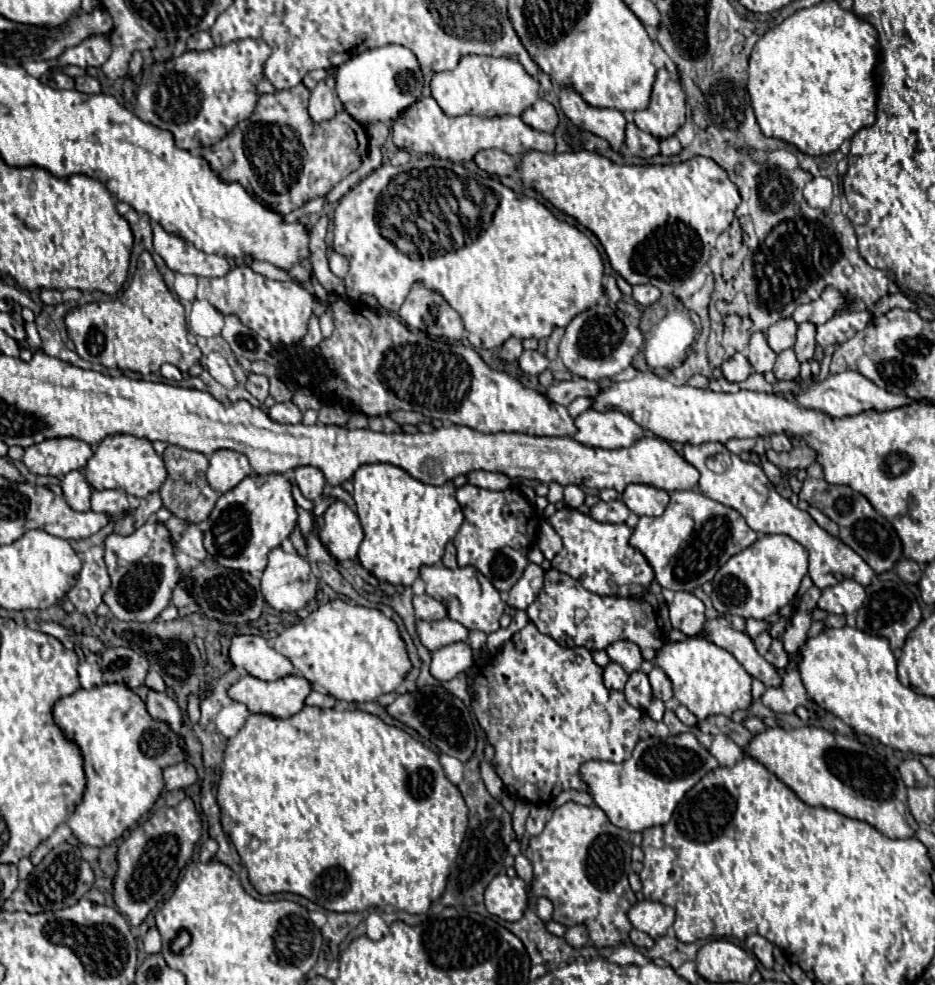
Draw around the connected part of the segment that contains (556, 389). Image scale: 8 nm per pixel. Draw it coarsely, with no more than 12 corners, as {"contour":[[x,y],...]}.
{"contour":[[562,381],[546,397],[570,405],[576,397],[600,393],[598,381]]}

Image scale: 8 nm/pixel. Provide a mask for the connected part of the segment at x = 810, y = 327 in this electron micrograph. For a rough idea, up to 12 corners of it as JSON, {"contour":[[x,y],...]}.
{"contour":[[798,325],[794,351],[798,361],[814,357],[816,325]]}

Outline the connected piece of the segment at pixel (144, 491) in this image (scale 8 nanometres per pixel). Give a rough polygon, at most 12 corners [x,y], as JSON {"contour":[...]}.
{"contour":[[108,435],[84,467],[98,491],[146,497],[166,467],[148,439]]}

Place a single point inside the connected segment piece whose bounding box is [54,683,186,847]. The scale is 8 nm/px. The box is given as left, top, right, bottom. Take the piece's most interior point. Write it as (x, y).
(108, 723)

